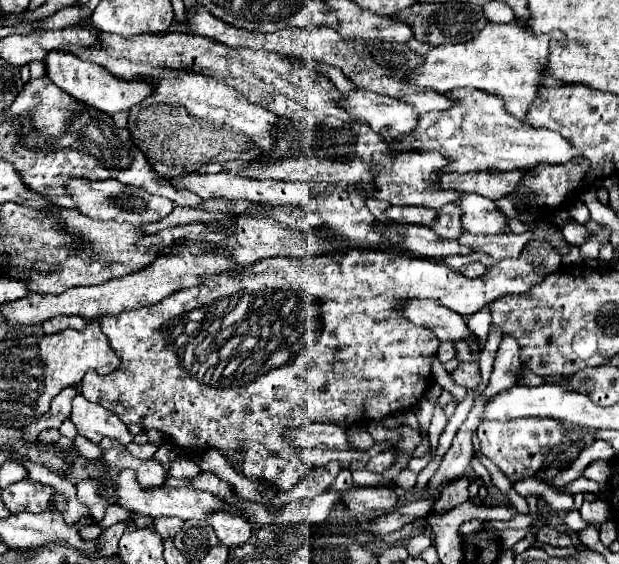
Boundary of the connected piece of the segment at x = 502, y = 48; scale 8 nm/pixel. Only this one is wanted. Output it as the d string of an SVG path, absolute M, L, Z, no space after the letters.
M522 20L508 24L488 22L486 28L470 42L432 48L424 56L426 62L412 72L410 82L442 94L464 86L478 88L488 94L500 94L506 100L506 110L516 118L524 118L538 98L544 66L550 54L550 40L564 41L566 37L558 30L548 34L532 34Z

